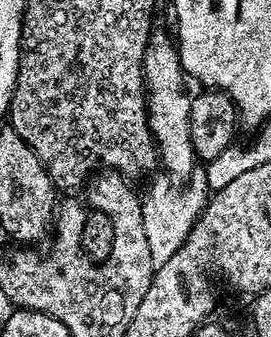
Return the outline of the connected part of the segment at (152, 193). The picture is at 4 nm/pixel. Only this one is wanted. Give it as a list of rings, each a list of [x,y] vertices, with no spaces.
[[[196,165],[183,183],[177,183],[167,174],[156,173],[150,178],[148,191],[142,197],[141,218],[144,219],[144,235],[148,238],[148,251],[152,254],[155,268],[172,259],[184,242],[210,198],[208,175],[205,166]]]

